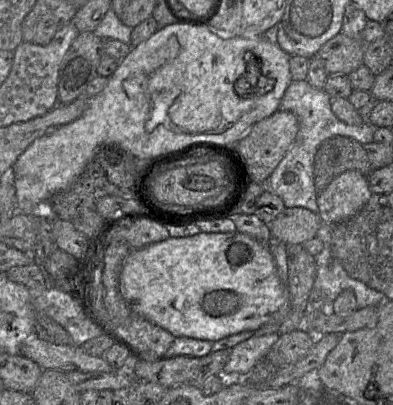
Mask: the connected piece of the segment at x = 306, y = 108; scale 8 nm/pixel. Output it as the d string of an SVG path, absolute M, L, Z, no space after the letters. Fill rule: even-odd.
M307 80L291 82L281 99L279 110L293 112L298 119L299 129L286 154L264 184L265 190L279 196L286 208L302 207L318 213L313 160L319 145L333 135L347 136L364 145L373 141L375 128L367 121L360 125L349 125L339 120L331 110L330 96L324 89L311 86Z

